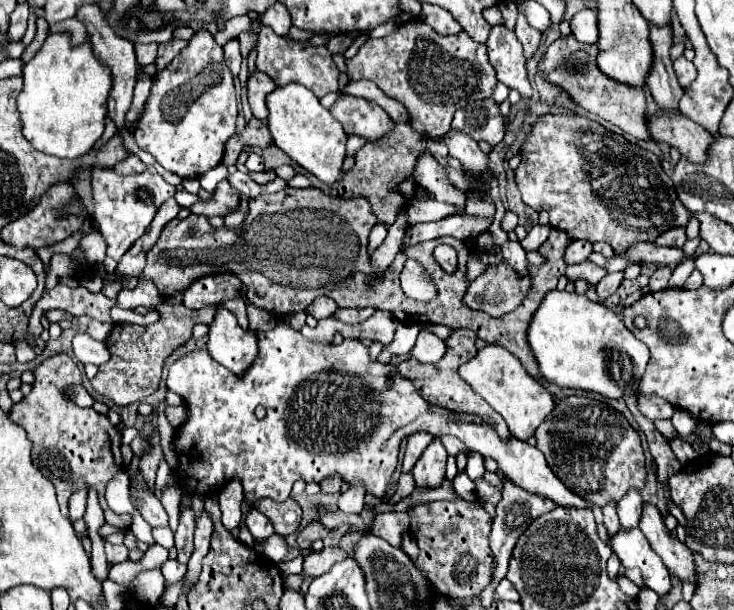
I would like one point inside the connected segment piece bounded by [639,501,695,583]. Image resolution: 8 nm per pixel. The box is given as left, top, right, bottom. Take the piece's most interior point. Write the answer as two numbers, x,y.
675,555

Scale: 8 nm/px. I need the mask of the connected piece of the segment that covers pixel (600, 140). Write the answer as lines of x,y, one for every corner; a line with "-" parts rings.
543,115
533,123
529,139
521,147
523,161
515,171
517,187
523,201
535,211
547,209
549,223
567,231
571,239
605,241
615,253
623,253
627,245
637,241
655,241
671,227
687,227
691,213
679,201
671,177
663,171
655,153
627,141
623,135
611,133
593,119
581,115

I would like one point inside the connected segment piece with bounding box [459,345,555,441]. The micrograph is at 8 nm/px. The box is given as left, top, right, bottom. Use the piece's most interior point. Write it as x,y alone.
495,374

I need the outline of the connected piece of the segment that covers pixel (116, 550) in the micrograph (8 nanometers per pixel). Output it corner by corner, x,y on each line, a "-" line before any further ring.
105,545
105,555
109,563
119,563
127,559
127,547
125,545

